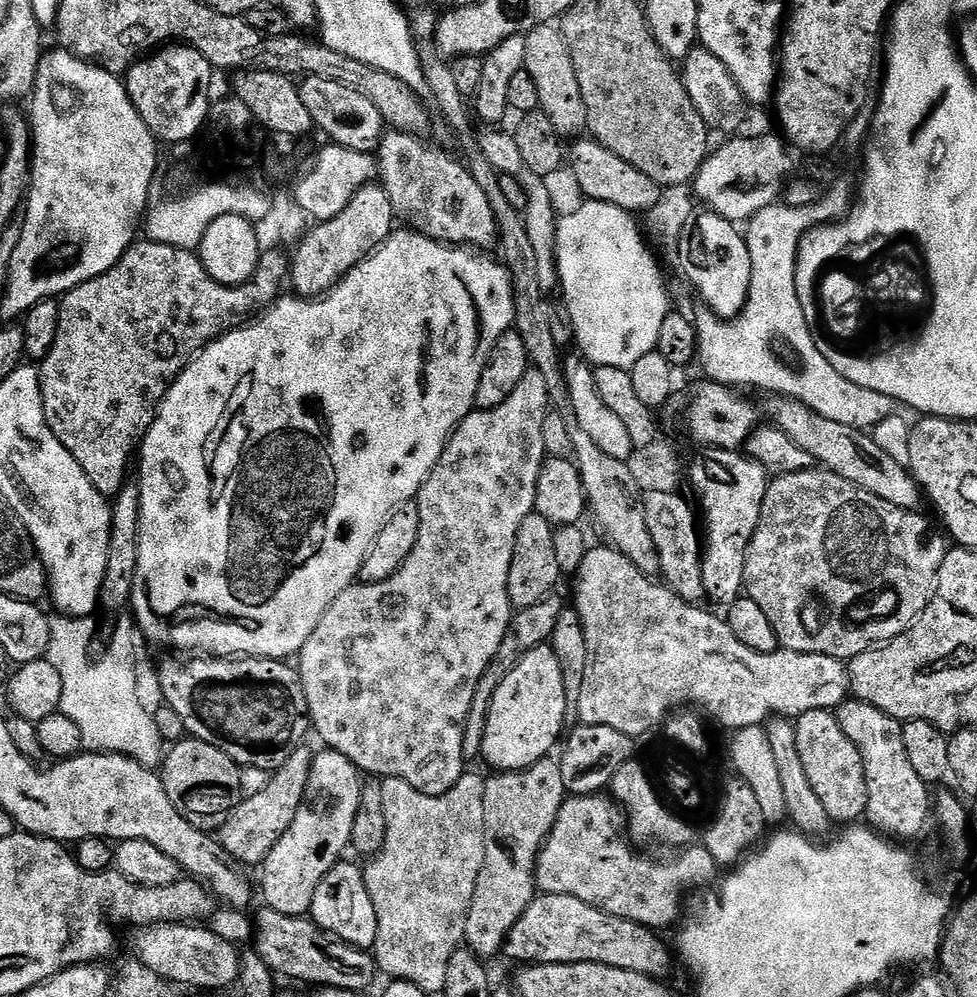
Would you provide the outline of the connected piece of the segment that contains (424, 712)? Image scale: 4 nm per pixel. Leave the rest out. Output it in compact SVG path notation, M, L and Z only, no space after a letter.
M530 370L518 382L518 390L502 402L497 408L485 408L469 412L456 431L448 439L444 447L442 458L434 466L426 482L420 487L420 494L416 497L418 514L420 515L420 529L418 542L414 542L414 550L410 558L394 575L377 584L352 583L322 614L322 622L306 638L304 645L298 653L298 671L302 690L306 694L308 703L308 719L314 732L325 740L327 747L333 752L341 752L350 758L360 769L361 773L373 772L379 778L393 776L404 780L407 784L426 792L430 796L438 796L442 792L449 792L466 771L466 761L462 754L462 738L464 737L464 724L468 721L470 706L474 702L474 690L478 690L478 682L482 674L486 674L486 666L498 654L498 646L502 646L502 638L506 638L506 630L510 626L514 615L512 599L508 593L510 582L510 562L514 558L514 542L518 538L518 526L526 522L526 518L536 506L536 491L538 490L538 474L540 467L546 459L543 446L543 423L550 411L550 397L548 383L543 374Z

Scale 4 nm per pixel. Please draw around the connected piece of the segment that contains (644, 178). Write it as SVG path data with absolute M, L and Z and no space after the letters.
M580 138L573 144L572 152L570 150L568 154L570 166L578 175L581 190L587 199L610 202L611 205L633 214L640 214L642 210L650 212L662 201L664 194L659 184L597 140Z

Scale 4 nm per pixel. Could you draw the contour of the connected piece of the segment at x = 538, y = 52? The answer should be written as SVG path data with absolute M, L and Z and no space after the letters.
M555 23L540 24L524 36L524 41L526 42L524 72L536 87L536 96L540 99L538 108L552 119L553 126L556 127L556 132L561 138L567 136L576 138L587 133L586 102L578 86L578 74L574 70L572 55L563 32Z

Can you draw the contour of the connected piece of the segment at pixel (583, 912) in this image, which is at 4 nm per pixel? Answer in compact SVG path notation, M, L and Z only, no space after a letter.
M550 892L537 895L526 914L518 918L508 935L506 956L508 952L510 959L528 964L594 962L660 978L670 964L670 954L656 935L653 929L634 920L623 920L573 896Z

